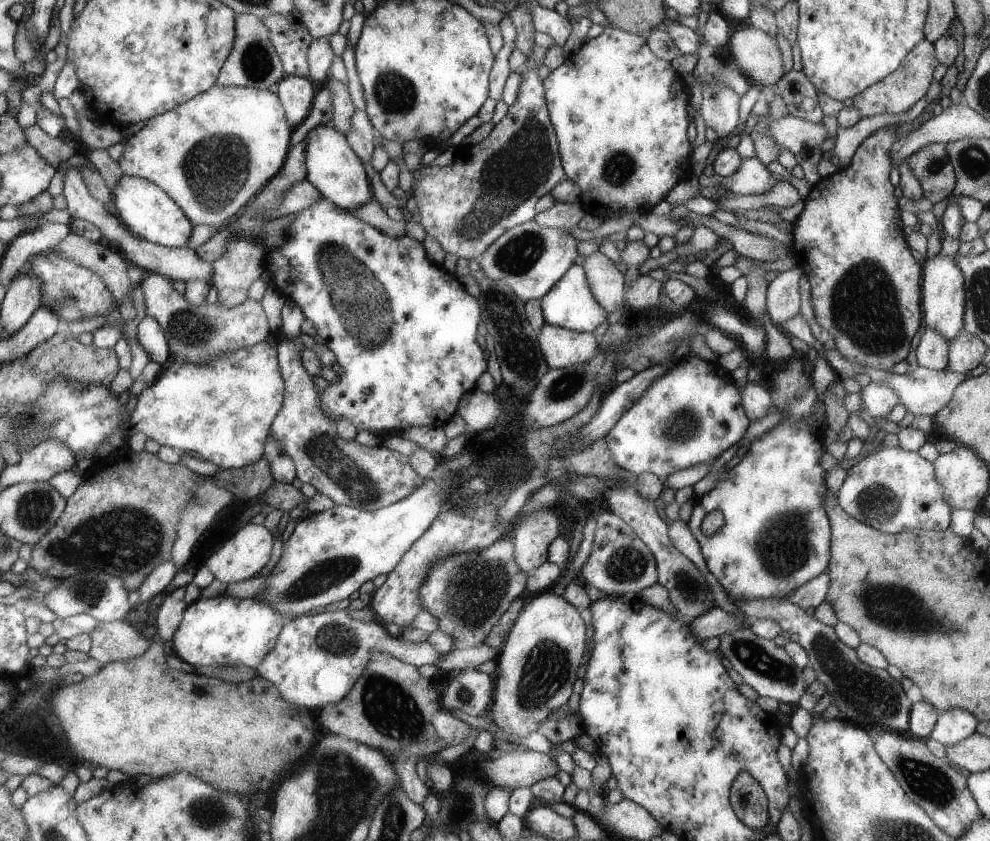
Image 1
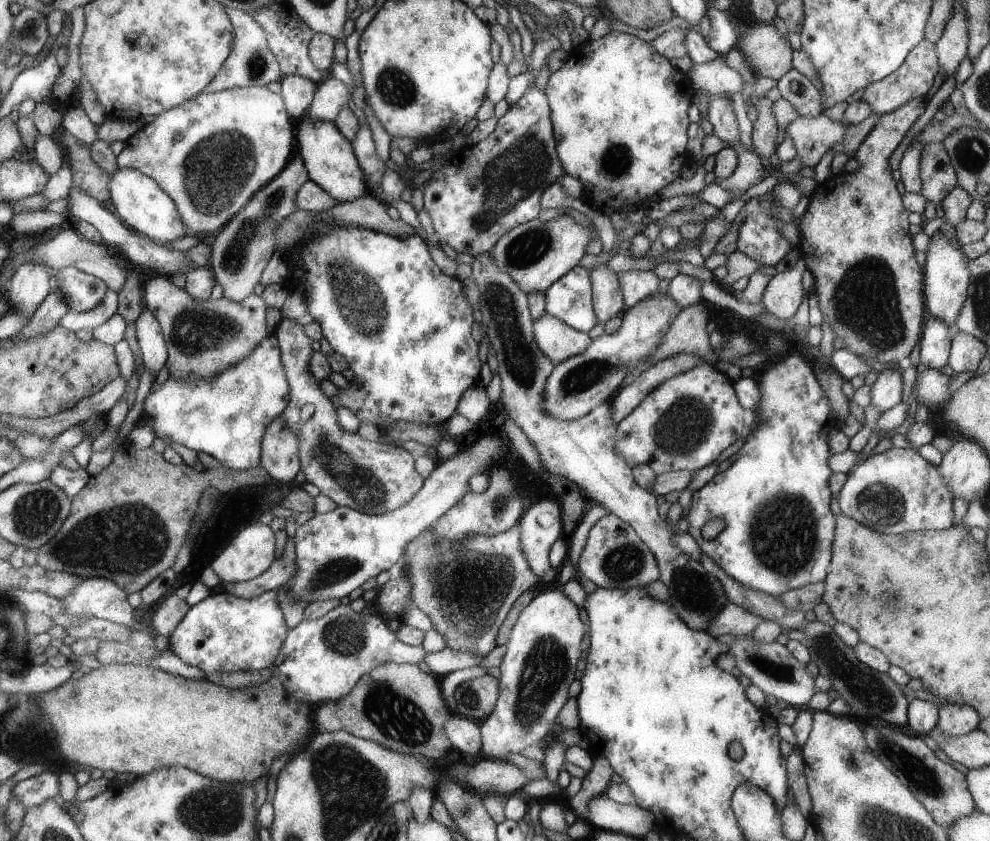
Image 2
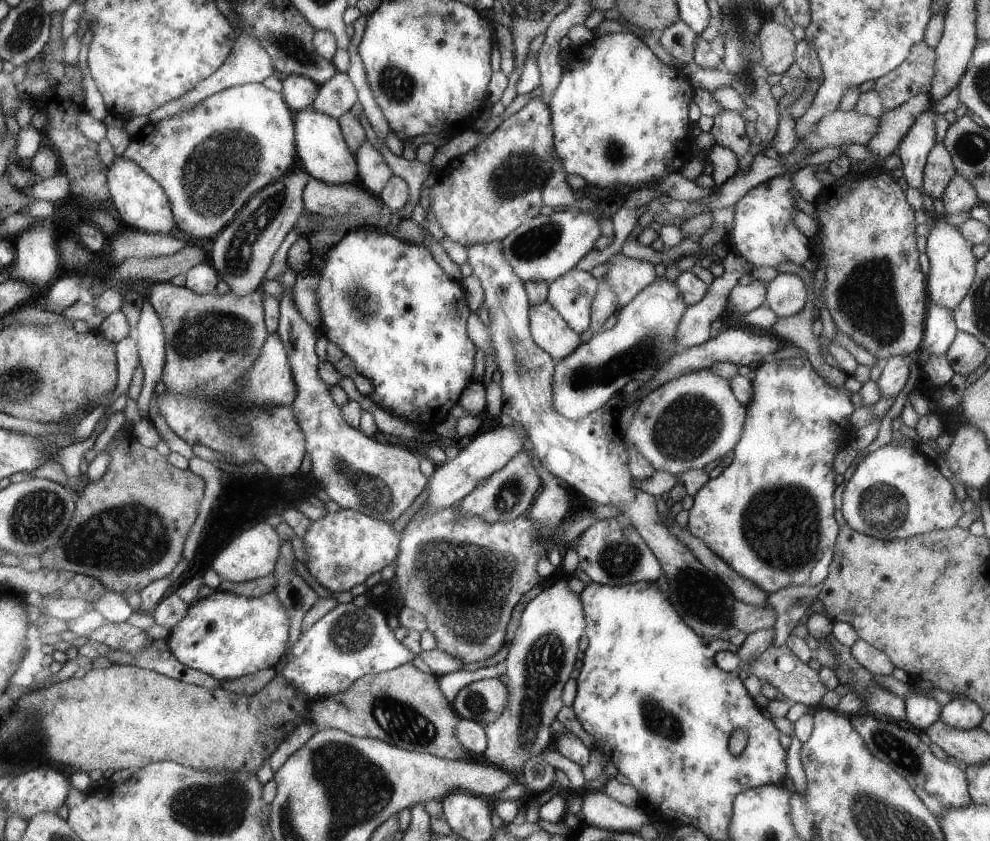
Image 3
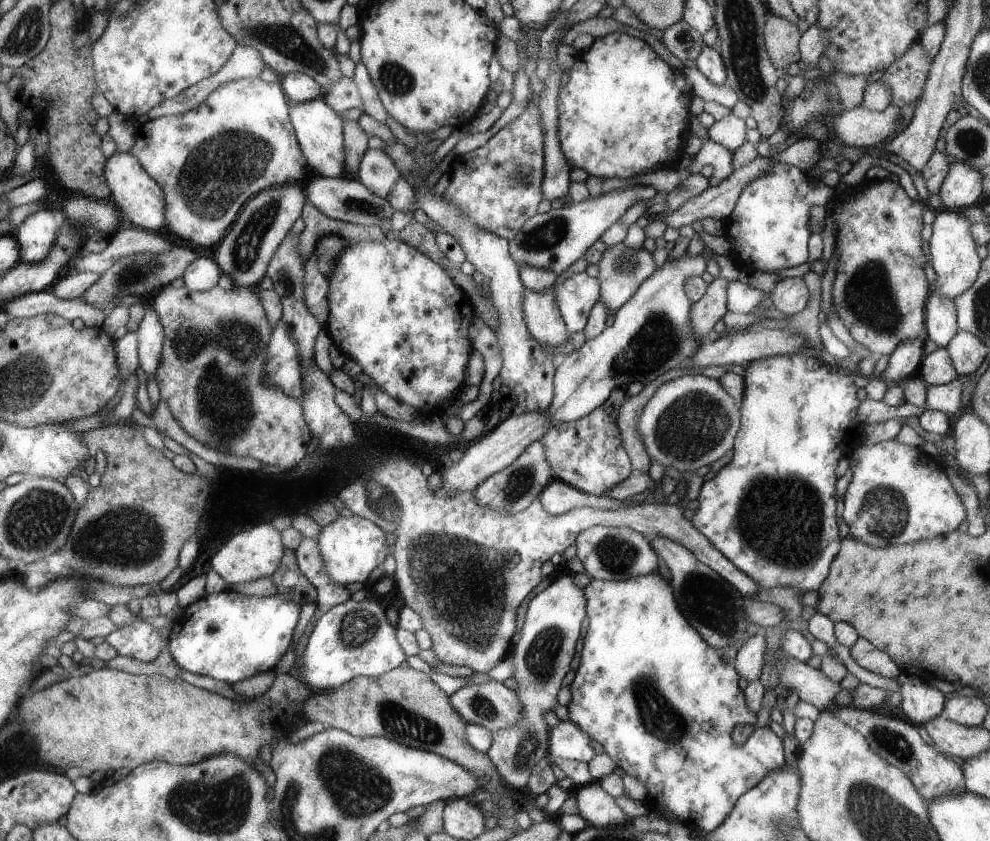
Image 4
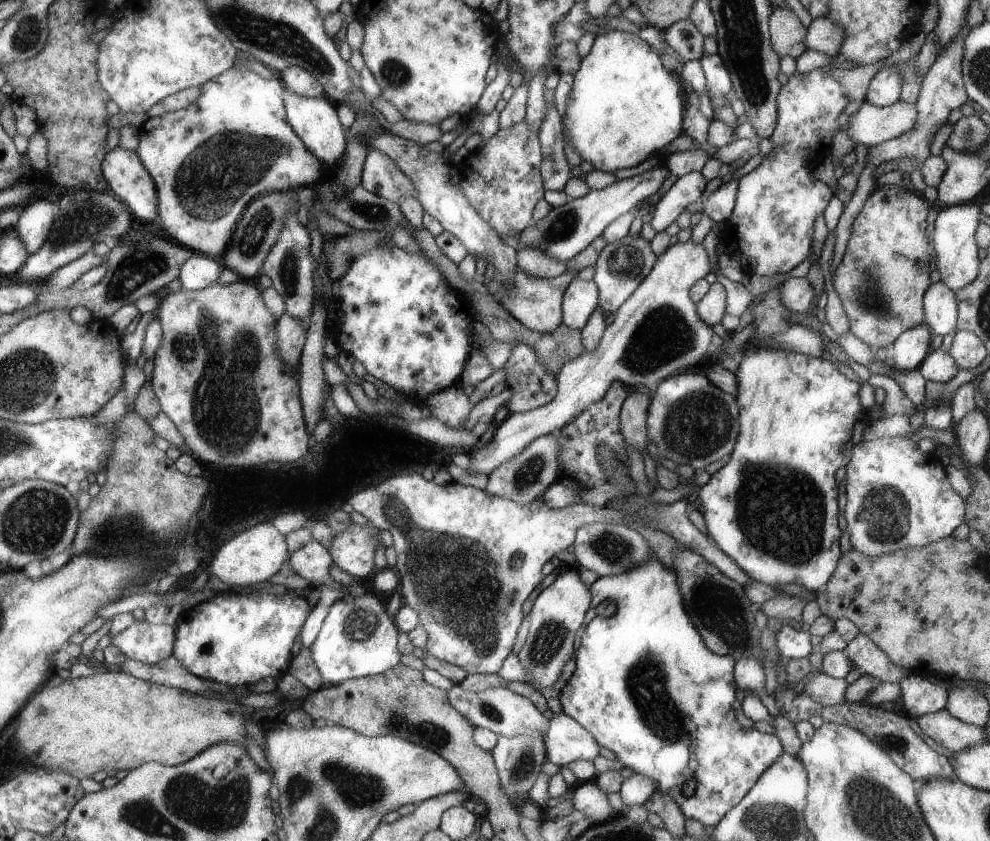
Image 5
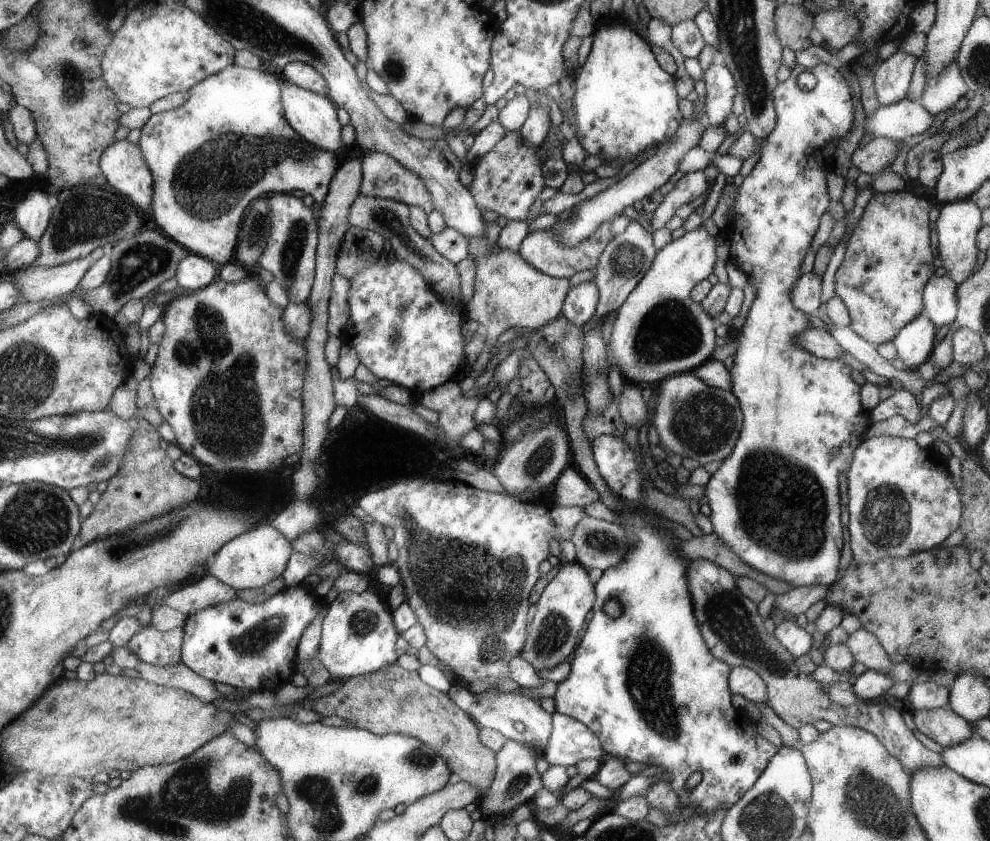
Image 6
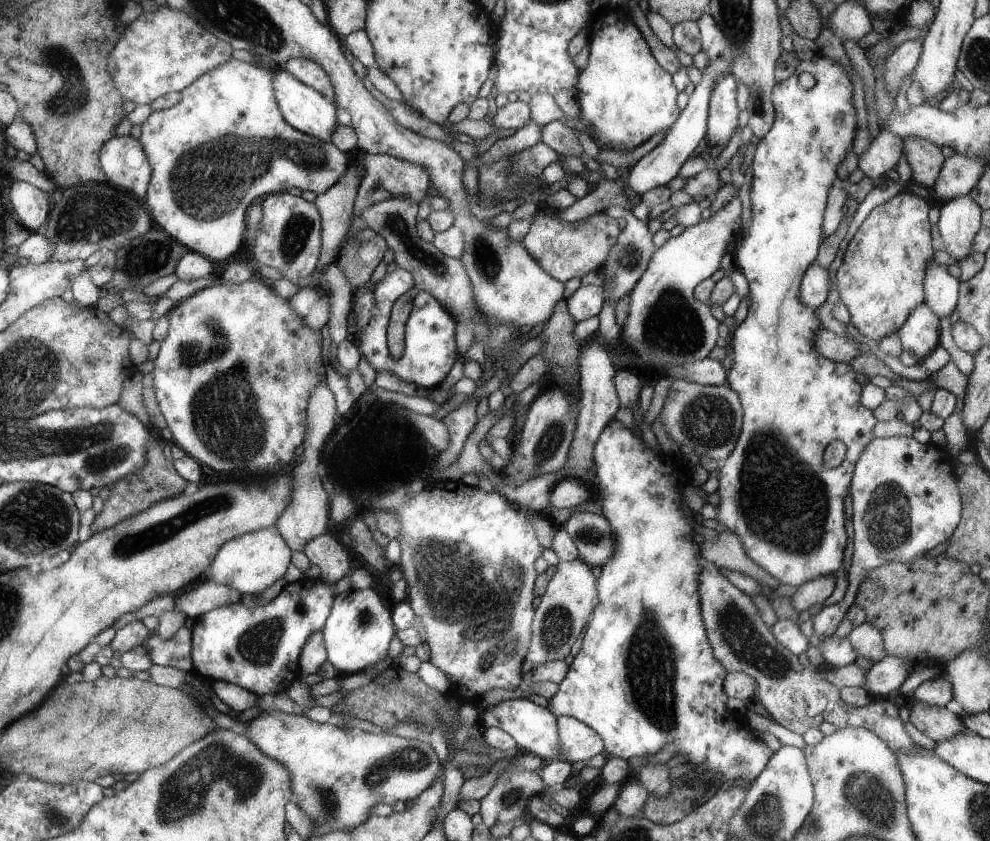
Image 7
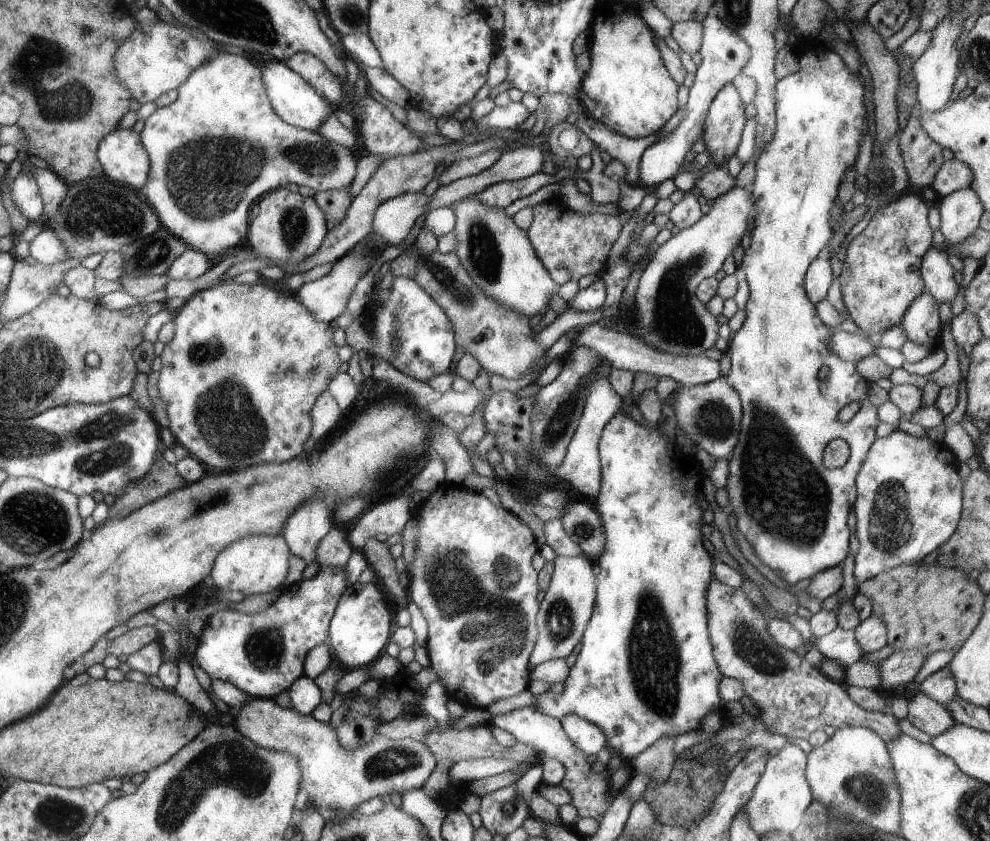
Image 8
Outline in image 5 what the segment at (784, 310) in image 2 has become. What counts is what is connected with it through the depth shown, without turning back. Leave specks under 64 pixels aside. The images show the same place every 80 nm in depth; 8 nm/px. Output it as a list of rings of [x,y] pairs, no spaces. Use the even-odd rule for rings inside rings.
[[[788,277],[779,293],[790,312],[807,312],[813,308],[815,290],[808,277]]]

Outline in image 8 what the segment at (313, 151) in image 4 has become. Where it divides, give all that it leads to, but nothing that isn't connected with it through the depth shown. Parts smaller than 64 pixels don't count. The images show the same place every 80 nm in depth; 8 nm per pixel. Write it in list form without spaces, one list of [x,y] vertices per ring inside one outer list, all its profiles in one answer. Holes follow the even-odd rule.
[[[278,59],[267,60],[262,71],[267,95],[274,105],[275,112],[289,125],[317,132],[317,128],[333,112],[333,108],[328,106],[329,102],[326,102],[323,96],[318,96],[314,92],[314,87],[310,88],[309,82],[304,80],[303,76],[286,66],[284,62],[278,62]]]

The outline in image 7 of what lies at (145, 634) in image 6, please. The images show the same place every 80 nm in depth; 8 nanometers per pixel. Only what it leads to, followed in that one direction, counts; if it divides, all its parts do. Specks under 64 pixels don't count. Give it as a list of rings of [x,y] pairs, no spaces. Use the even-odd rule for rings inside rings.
[[[186,626],[180,628],[172,638],[161,638],[153,631],[142,644],[142,648],[148,648],[155,665],[173,667],[183,672],[192,673],[192,648],[191,632]]]

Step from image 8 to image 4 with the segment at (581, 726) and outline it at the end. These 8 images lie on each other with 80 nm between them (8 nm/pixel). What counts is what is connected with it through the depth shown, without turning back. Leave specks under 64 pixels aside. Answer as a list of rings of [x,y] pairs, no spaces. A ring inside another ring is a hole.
[[[560,720],[551,730],[550,751],[554,759],[589,763],[597,754],[592,740],[575,722]]]

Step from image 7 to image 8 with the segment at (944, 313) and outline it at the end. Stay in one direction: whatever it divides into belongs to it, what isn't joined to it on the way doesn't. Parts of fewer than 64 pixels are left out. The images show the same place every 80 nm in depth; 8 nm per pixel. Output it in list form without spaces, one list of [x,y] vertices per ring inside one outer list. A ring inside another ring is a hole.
[[[932,245],[922,258],[921,277],[925,291],[934,296],[940,306],[944,302],[953,302],[961,290],[954,279],[954,268],[948,261],[949,252]]]

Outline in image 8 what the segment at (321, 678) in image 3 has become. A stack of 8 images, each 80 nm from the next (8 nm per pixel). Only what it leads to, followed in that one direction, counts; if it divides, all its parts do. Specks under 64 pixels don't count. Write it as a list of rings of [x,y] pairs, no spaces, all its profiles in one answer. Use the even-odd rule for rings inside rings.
[[[356,582],[344,591],[332,616],[328,637],[334,649],[334,659],[342,670],[366,668],[384,654],[392,635],[392,612],[384,594],[374,583]]]

